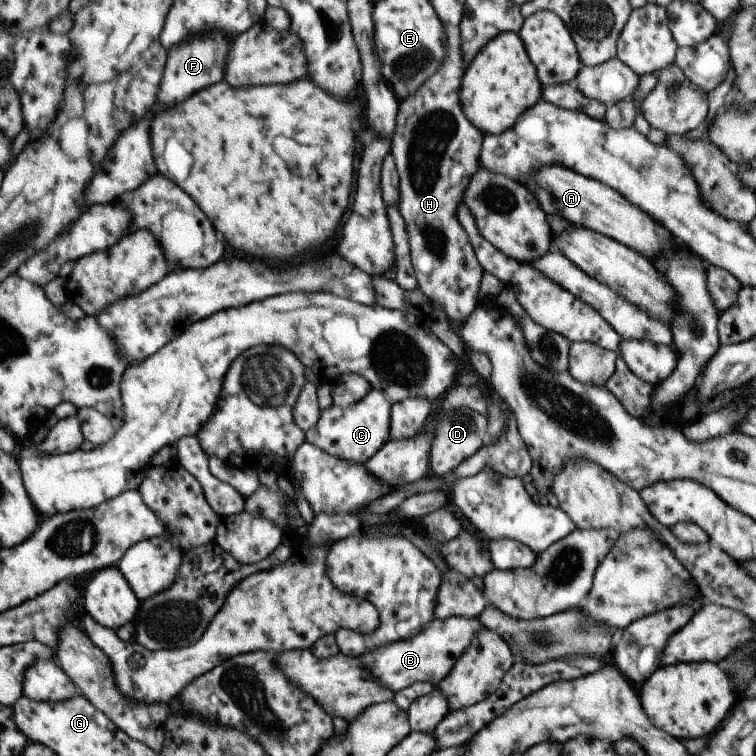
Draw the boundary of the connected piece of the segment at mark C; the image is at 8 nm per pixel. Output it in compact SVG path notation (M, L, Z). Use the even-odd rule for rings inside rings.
M370 389L357 403L347 407L330 407L320 412L319 419L309 431L304 433L304 442L313 444L322 452L357 465L363 465L390 438L389 422L391 404L384 398L384 393Z

